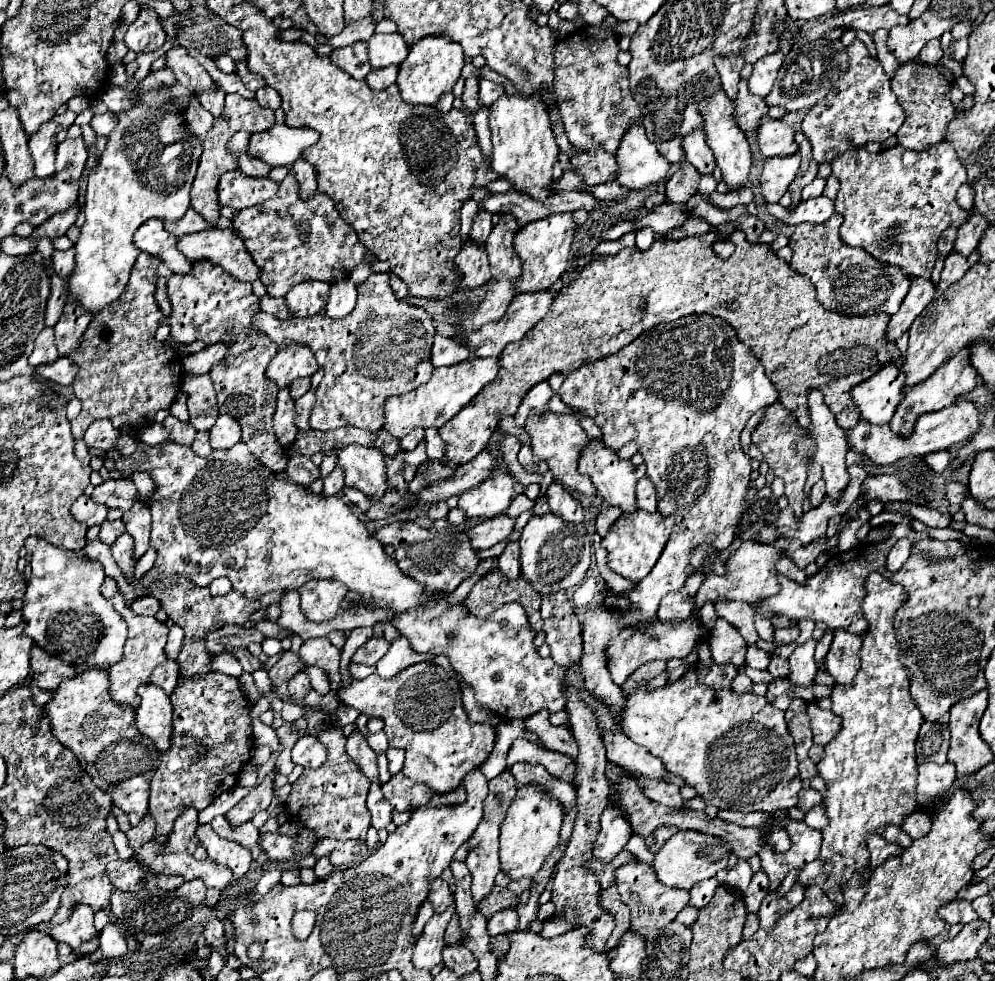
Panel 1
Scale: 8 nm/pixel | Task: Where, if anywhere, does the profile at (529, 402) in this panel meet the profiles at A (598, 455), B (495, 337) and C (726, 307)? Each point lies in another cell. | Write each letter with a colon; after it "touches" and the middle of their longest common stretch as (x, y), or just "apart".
A: apart
B: apart
C: touches (526, 393)

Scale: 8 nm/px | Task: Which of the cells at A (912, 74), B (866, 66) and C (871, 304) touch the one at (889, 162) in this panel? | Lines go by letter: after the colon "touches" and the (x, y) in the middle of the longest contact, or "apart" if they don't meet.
A: touches (919, 150)
B: touches (842, 153)
C: touches (865, 250)

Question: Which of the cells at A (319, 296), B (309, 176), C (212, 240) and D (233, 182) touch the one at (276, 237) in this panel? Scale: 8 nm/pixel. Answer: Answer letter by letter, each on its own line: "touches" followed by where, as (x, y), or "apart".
A: touches (307, 281)
B: touches (299, 187)
C: touches (246, 250)
D: touches (265, 200)

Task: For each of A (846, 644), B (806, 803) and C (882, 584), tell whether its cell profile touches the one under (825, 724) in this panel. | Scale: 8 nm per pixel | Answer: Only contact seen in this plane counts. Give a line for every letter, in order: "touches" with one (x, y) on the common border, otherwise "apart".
A: apart
B: apart
C: touches (841, 726)

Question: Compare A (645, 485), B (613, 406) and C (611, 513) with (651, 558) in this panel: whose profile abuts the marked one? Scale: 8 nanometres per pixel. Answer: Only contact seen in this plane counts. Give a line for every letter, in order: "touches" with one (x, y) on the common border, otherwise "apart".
A: touches (646, 511)
B: touches (666, 541)
C: touches (612, 524)

